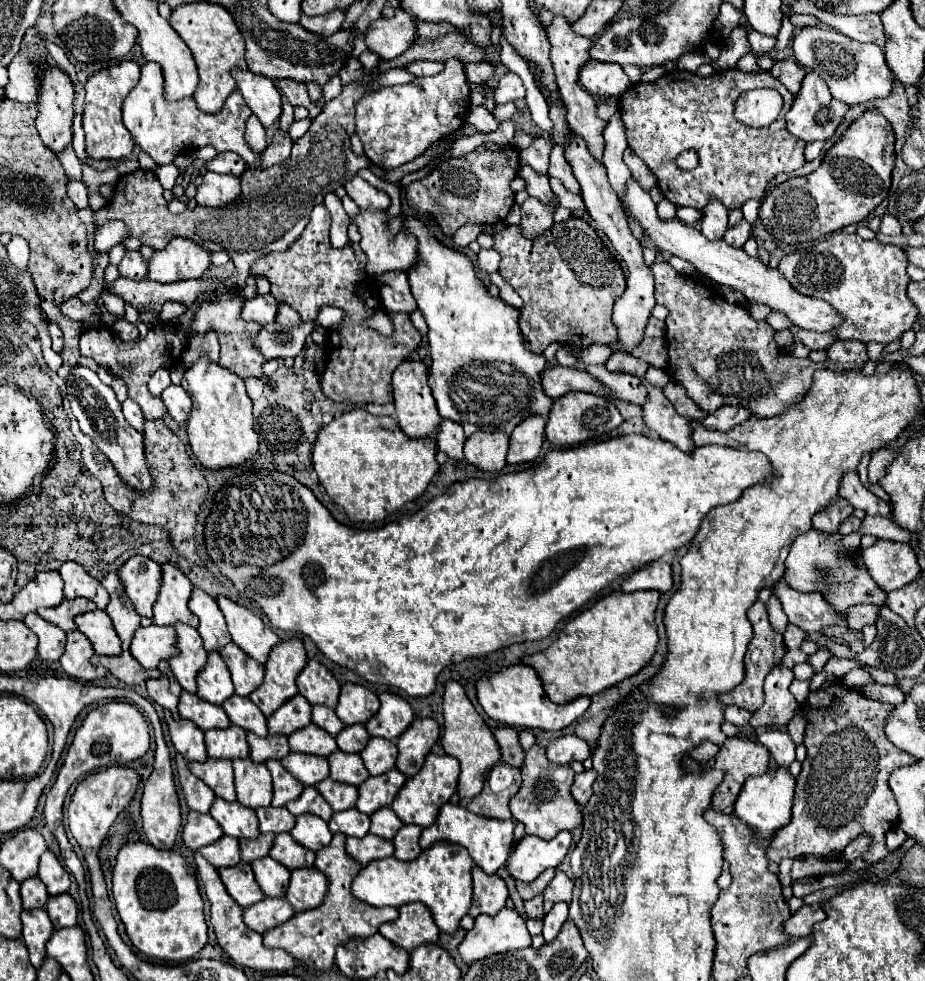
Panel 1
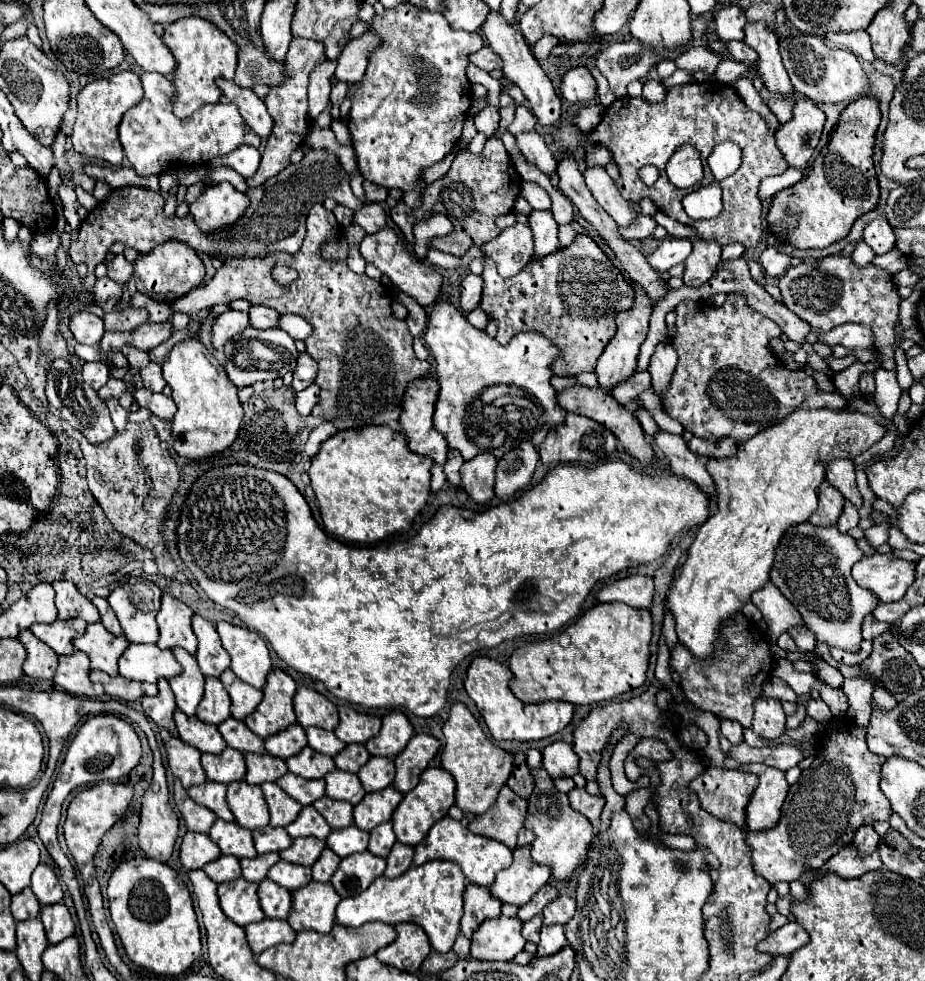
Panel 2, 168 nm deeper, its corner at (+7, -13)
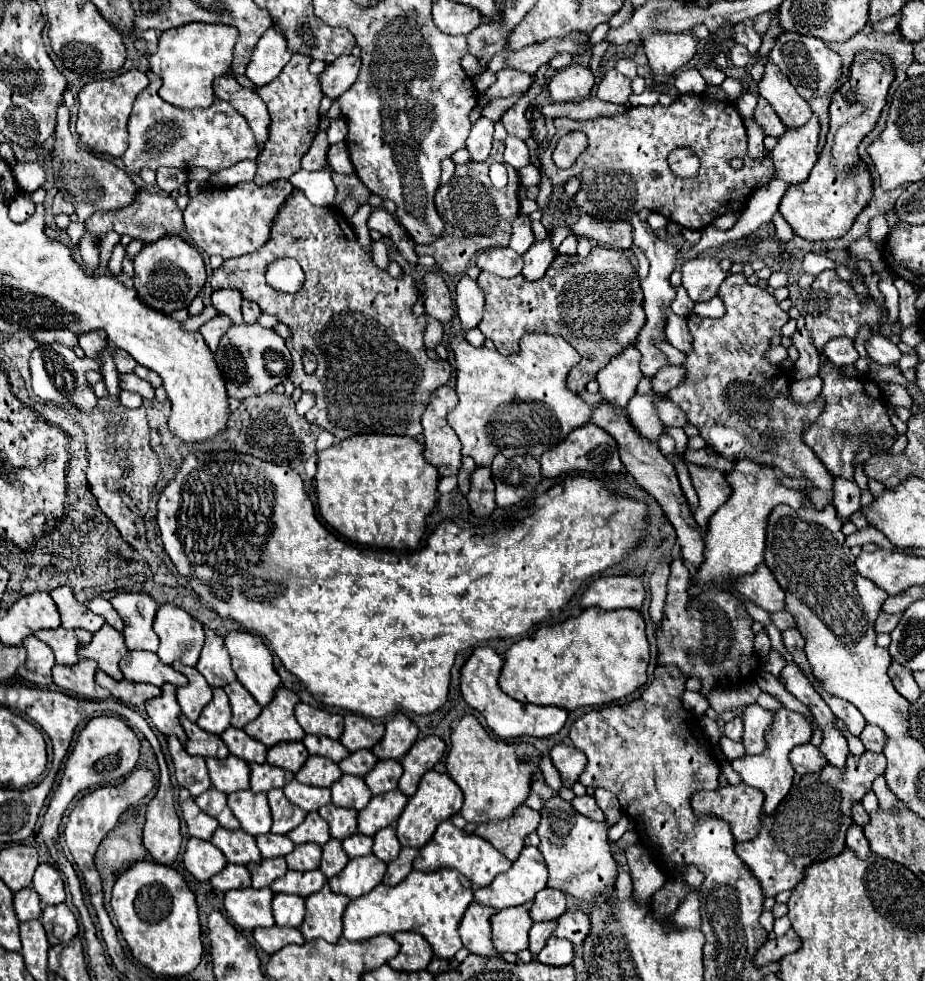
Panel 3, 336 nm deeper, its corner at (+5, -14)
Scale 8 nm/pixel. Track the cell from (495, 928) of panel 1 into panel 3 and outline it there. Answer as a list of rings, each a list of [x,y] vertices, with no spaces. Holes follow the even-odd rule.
[[[524,906],[504,908],[490,918],[492,924],[492,942],[498,952],[514,952],[528,948],[528,930],[532,920]]]

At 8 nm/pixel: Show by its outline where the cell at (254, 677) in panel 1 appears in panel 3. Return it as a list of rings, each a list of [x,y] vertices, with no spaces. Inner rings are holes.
[[[236,680],[232,684],[224,686],[224,692],[230,698],[230,706],[232,706],[232,726],[234,728],[244,728],[248,722],[252,722],[262,706],[250,696],[250,692],[244,690],[244,686]]]

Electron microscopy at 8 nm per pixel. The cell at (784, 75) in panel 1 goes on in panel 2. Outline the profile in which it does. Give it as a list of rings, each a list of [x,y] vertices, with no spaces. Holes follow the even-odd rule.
[[[766,87],[760,89],[760,97],[762,97],[764,103],[768,105],[768,109],[778,117],[780,123],[786,123],[786,121],[792,119],[792,105],[794,105],[792,99],[780,99],[780,97],[772,95]]]

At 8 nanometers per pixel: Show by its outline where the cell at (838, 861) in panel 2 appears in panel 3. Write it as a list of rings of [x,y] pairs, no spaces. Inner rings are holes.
[[[852,824],[850,830],[846,832],[846,846],[858,856],[858,858],[868,858],[872,854],[870,846],[868,846],[868,840],[862,832],[862,828],[858,824]]]

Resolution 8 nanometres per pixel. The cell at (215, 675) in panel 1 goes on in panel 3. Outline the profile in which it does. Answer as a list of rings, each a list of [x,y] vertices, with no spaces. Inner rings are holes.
[[[212,688],[212,692],[214,692],[214,698],[202,710],[196,724],[210,734],[222,734],[230,726],[232,710],[230,710],[230,704],[228,704],[228,696],[222,688]]]

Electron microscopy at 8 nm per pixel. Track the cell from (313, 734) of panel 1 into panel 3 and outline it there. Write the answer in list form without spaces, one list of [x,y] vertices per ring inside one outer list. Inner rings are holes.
[[[308,756],[308,762],[294,774],[294,778],[302,784],[310,786],[330,786],[342,776],[336,762],[330,762],[330,758],[322,756]]]

